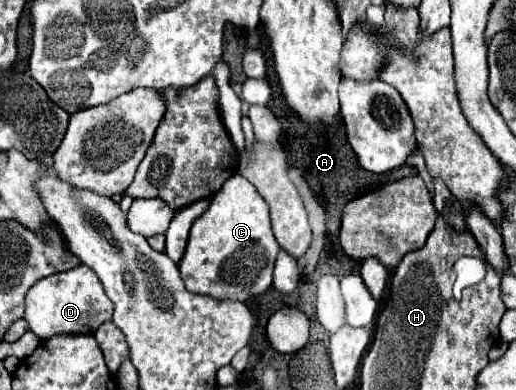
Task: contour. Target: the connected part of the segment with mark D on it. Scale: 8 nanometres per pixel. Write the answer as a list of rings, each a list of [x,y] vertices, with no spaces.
[[[85,265],[41,279],[27,291],[25,299],[25,321],[29,331],[33,331],[41,341],[51,339],[53,335],[95,333],[99,325],[111,319],[111,315],[113,303],[105,295],[97,275]]]

